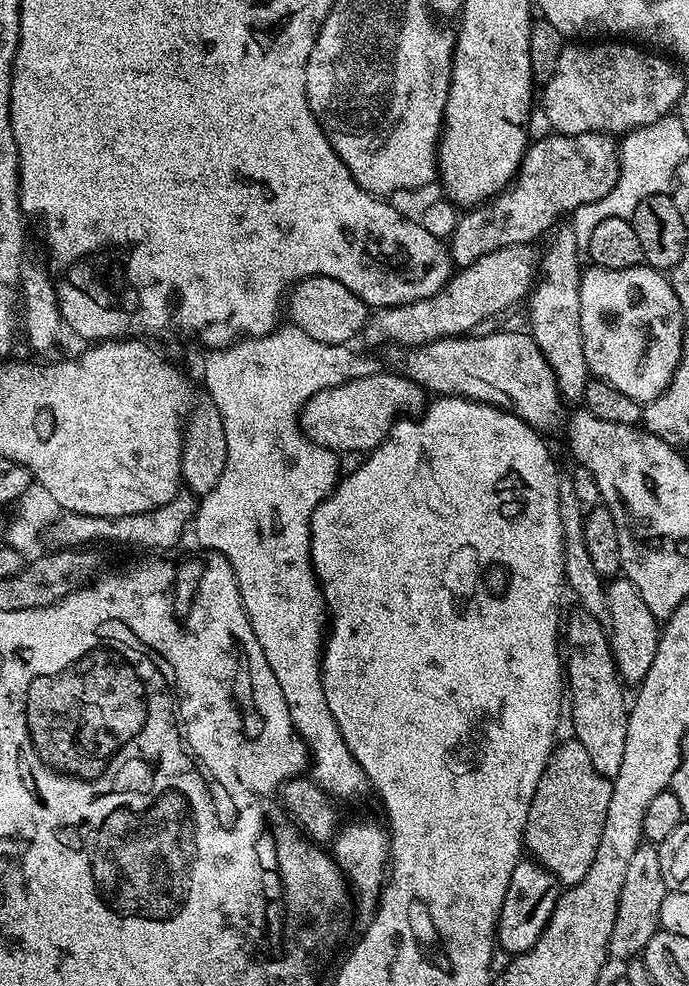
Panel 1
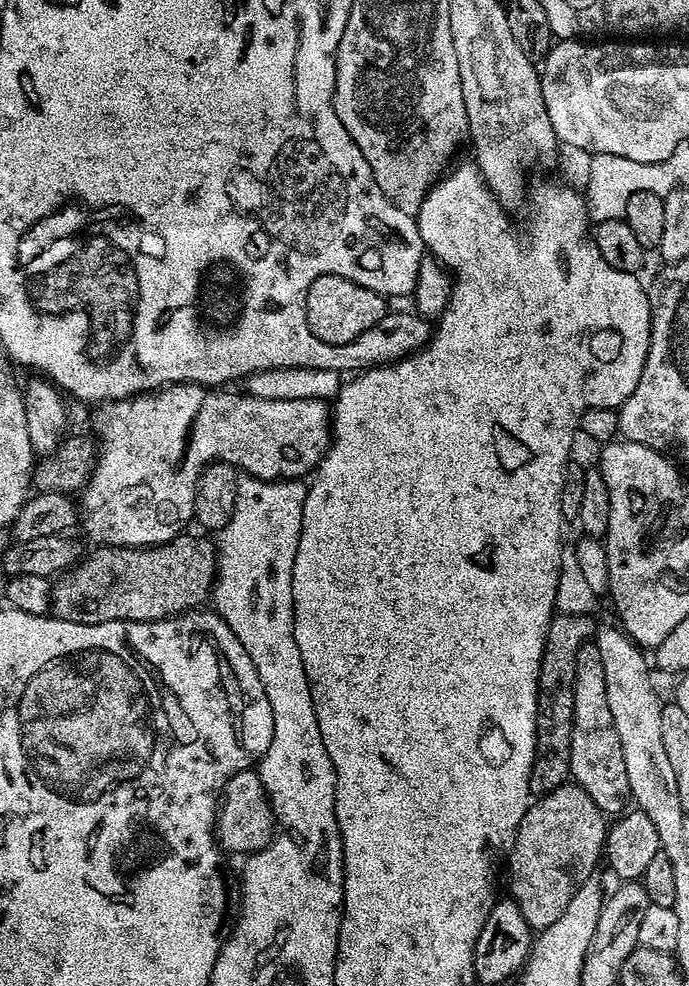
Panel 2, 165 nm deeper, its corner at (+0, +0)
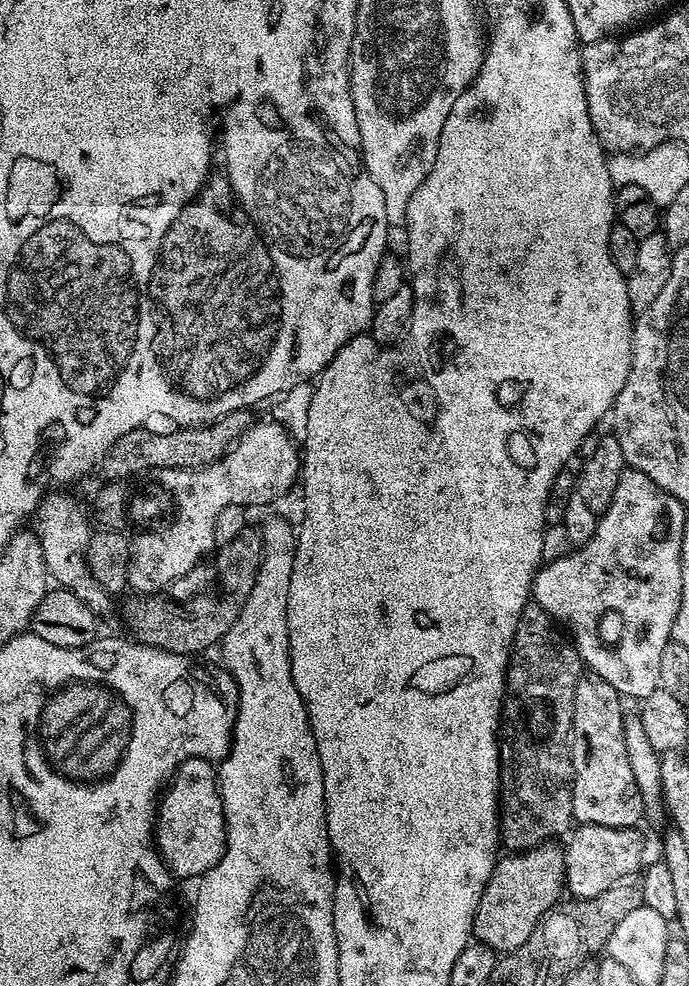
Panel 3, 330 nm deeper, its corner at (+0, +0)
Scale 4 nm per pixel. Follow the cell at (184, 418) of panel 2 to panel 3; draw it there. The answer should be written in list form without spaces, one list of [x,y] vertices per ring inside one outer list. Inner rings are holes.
[[[275,422],[268,424],[253,423],[251,428],[246,429],[240,439],[233,444],[232,449],[227,452],[221,460],[206,465],[205,468],[161,468],[160,484],[167,495],[178,501],[178,522],[174,526],[163,526],[153,535],[140,535],[140,540],[131,544],[128,564],[127,587],[136,594],[160,594],[165,591],[167,584],[180,580],[208,551],[211,553],[217,547],[214,538],[214,522],[226,506],[238,506],[245,510],[260,508],[263,504],[272,504],[280,500],[293,487],[298,484],[300,466],[302,463],[302,452],[291,440],[289,429],[285,425]]]

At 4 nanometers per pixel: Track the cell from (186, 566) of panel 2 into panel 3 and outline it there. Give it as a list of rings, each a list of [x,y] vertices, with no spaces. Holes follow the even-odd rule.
[[[252,526],[245,527],[243,533],[233,538],[228,544],[219,545],[218,551],[215,553],[215,556],[217,555],[216,576],[220,579],[221,586],[224,587],[224,596],[218,597],[217,600],[207,600],[206,597],[200,596],[193,602],[192,609],[183,608],[182,605],[167,600],[167,595],[164,594],[140,594],[132,598],[136,600],[126,601],[124,620],[128,623],[129,630],[133,632],[131,635],[141,644],[149,644],[152,648],[161,648],[189,658],[195,657],[195,652],[204,652],[207,648],[215,649],[230,630],[230,626],[234,626],[240,608],[246,602],[246,598],[250,598],[250,590],[254,590],[254,578],[258,578],[263,549],[264,541],[261,533],[257,529],[255,532]]]

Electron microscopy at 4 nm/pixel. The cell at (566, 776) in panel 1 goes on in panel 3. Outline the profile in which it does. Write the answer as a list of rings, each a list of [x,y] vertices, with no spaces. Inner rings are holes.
[[[556,842],[542,844],[538,848],[529,848],[526,852],[513,851],[511,854],[504,854],[497,859],[492,867],[490,878],[484,887],[482,898],[478,902],[478,910],[472,919],[472,936],[487,948],[497,954],[507,954],[518,950],[526,938],[534,930],[534,926],[550,911],[557,907],[556,900],[565,891],[564,882],[564,848],[556,845]]]

